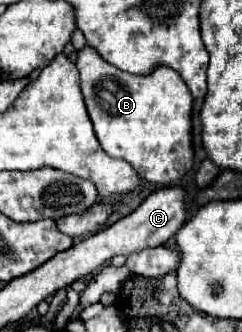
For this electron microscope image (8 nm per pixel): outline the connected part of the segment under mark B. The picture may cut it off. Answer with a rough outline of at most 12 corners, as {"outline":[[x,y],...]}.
{"outline":[[76,67],[96,137],[144,181],[192,169],[192,95],[176,71]]}

